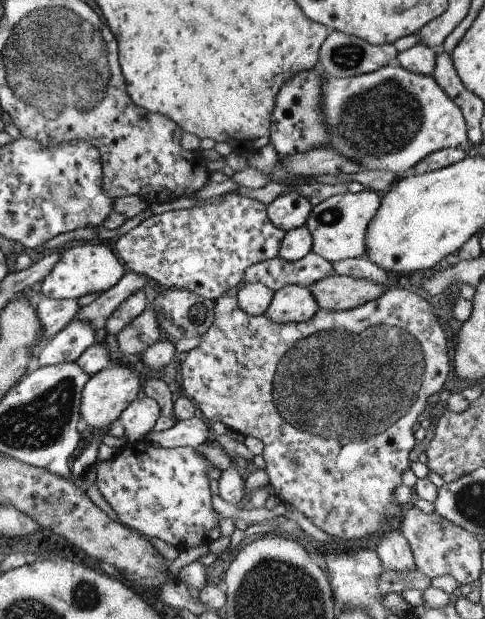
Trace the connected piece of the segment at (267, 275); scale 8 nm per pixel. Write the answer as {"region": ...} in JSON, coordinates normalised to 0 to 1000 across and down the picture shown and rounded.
{"region":[[[637,407],[606,423],[584,423],[571,415],[522,426],[503,438],[501,451],[509,459],[536,457],[563,473],[596,459],[639,464],[652,454],[689,441],[685,425]]]}

